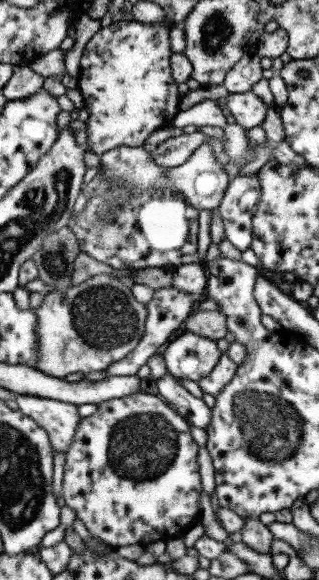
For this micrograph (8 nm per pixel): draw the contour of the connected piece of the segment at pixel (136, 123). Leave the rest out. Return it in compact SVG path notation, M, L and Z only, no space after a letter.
M120 19L98 29L86 42L80 56L80 72L76 77L77 90L83 100L83 108L89 118L85 120L86 144L91 153L102 154L114 147L140 147L150 132L170 124L179 111L178 103L182 88L172 79L169 58L173 53L168 44L171 25L166 19L160 24L142 24Z

